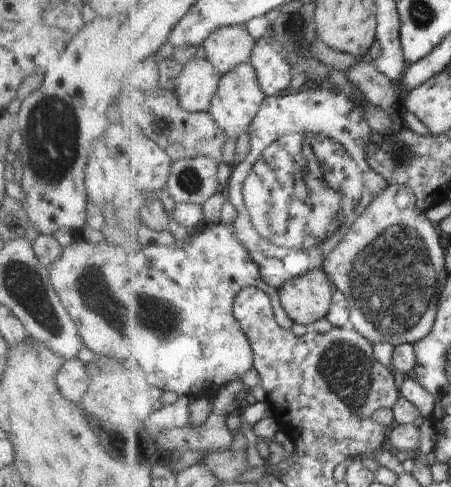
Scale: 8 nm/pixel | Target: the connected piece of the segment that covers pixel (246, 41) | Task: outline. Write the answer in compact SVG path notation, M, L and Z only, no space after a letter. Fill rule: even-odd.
M246 25L225 26L211 34L204 46L208 60L227 76L231 70L245 62L252 62L258 41L249 33Z

